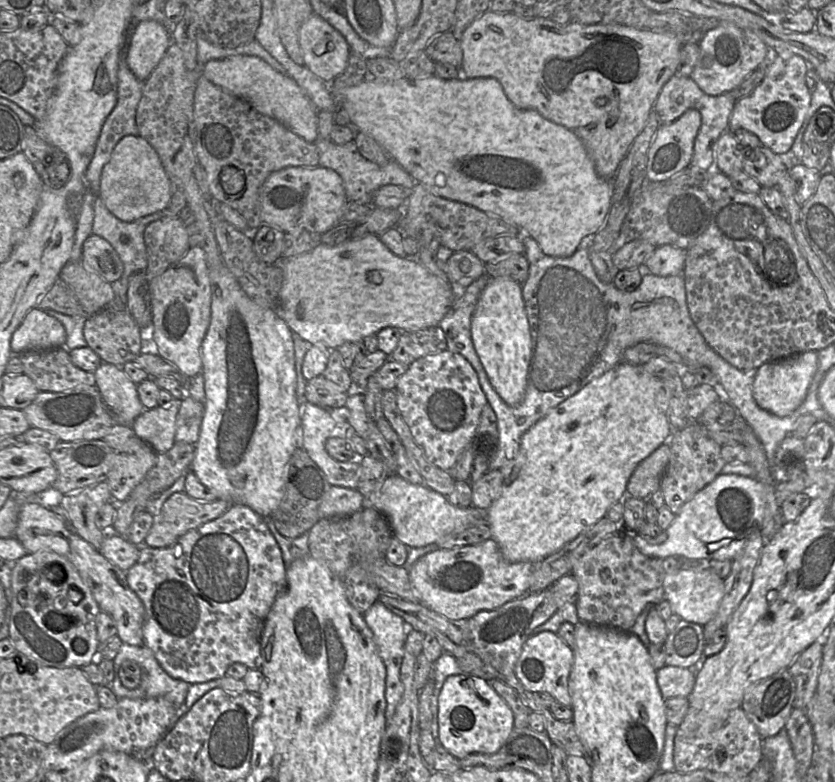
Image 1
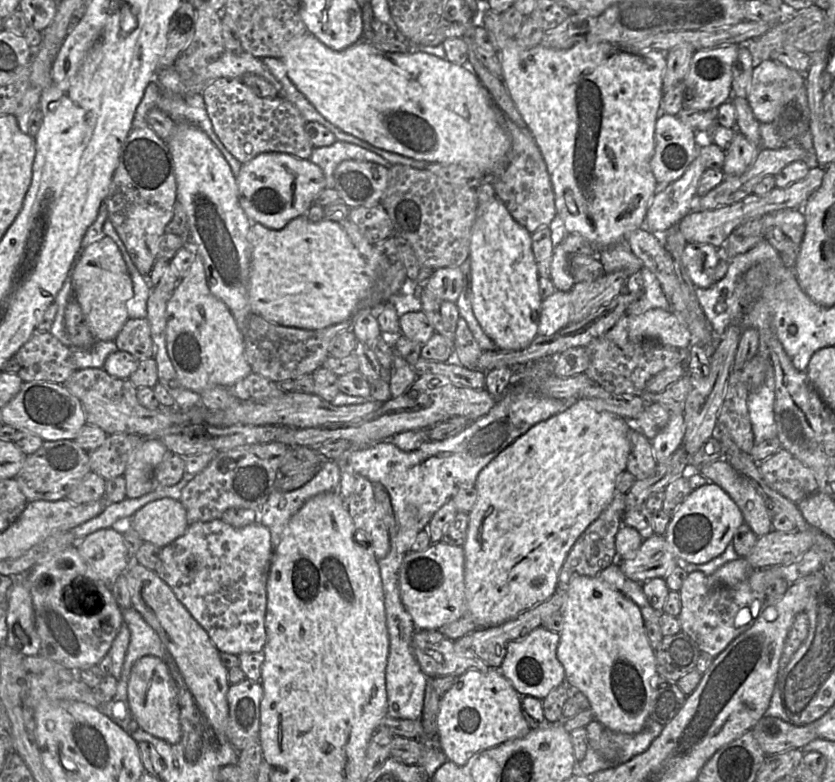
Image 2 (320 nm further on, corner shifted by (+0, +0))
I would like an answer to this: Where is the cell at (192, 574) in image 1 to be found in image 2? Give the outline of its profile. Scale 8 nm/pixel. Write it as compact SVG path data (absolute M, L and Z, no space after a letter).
M215 519L209 522L195 522L189 524L185 533L182 536L178 537L173 542L160 549L158 564L154 572L172 589L177 599L184 605L184 607L188 610L191 616L207 632L209 638L211 639L211 641L213 642L213 644L219 652L239 656L242 653L260 652L263 650L266 643L266 583L268 578L268 572L270 569L270 564L272 562L273 552L274 550L272 548L271 543L271 533L269 529L263 524L261 524L259 521L242 528L235 528L225 523L222 519Z

